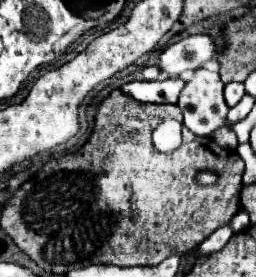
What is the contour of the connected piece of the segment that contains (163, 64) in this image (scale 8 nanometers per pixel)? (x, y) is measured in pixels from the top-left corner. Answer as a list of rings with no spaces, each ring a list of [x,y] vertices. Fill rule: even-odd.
[[[194,34],[186,36],[180,42],[174,42],[168,46],[162,56],[158,66],[172,78],[180,76],[186,70],[194,70],[196,66],[204,64],[204,58],[212,60],[216,56],[218,48],[208,34]]]

